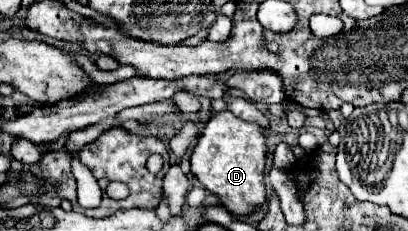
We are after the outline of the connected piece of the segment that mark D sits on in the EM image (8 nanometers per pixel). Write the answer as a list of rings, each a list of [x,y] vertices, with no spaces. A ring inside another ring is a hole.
[[[225,110],[213,114],[199,136],[193,154],[191,154],[191,172],[197,180],[233,214],[249,214],[259,204],[267,200],[263,172],[265,172],[265,156],[267,156],[267,136],[265,128],[257,122],[247,122],[237,118],[233,112]]]

